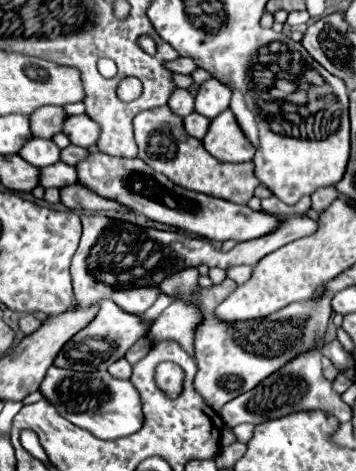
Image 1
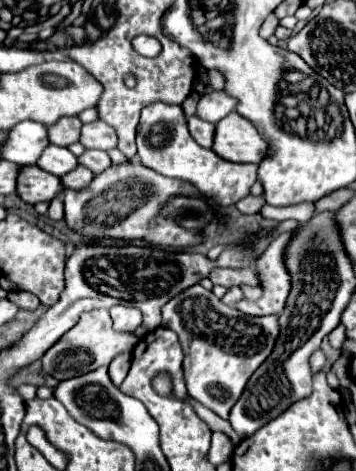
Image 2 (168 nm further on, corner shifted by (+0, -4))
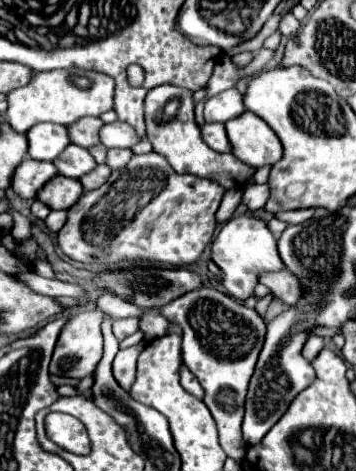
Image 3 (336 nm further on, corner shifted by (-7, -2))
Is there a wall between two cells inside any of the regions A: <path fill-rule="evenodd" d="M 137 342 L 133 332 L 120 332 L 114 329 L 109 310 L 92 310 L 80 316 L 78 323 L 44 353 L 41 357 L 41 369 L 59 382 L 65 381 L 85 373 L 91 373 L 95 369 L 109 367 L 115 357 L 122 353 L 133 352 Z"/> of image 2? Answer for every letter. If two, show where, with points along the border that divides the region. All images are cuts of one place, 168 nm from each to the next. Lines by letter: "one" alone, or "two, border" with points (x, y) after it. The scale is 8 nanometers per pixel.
A: one

